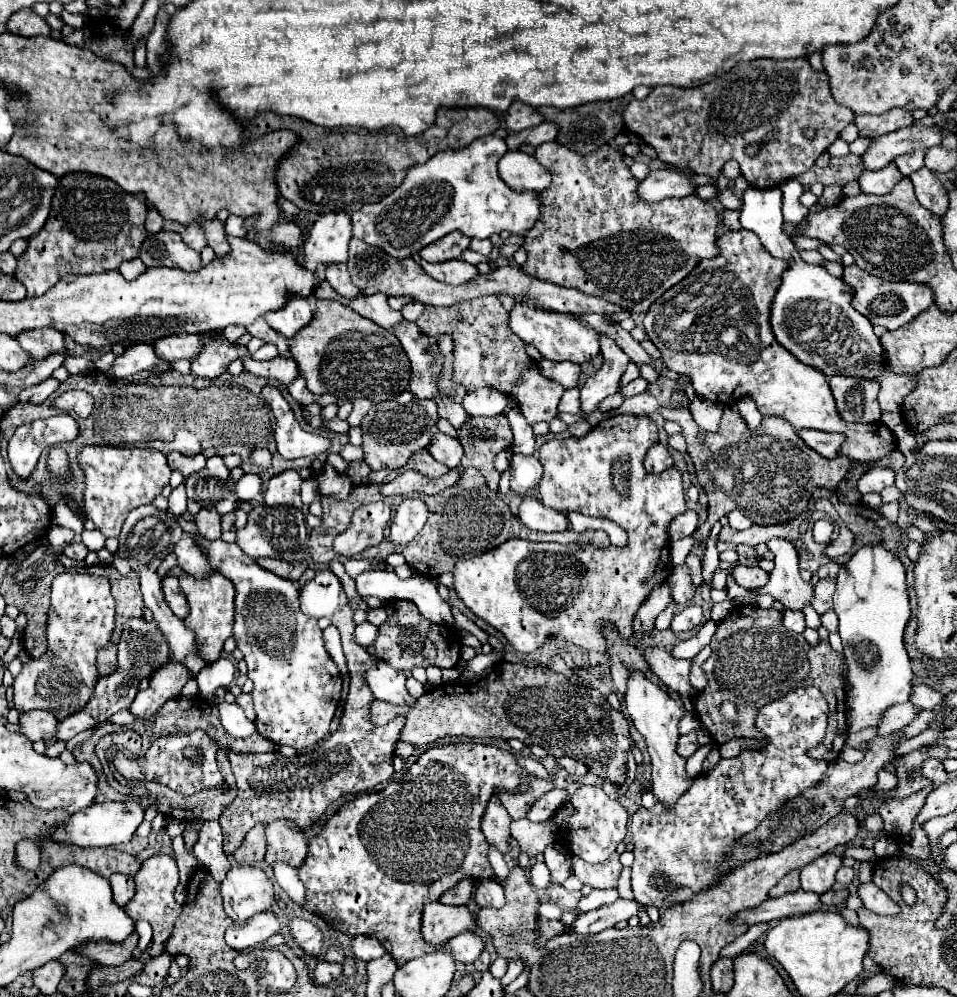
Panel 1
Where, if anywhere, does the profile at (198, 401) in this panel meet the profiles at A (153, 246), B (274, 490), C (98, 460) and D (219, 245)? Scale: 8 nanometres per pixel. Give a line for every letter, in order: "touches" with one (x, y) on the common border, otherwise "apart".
A: apart
B: touches (281, 472)
C: touches (107, 445)
D: apart

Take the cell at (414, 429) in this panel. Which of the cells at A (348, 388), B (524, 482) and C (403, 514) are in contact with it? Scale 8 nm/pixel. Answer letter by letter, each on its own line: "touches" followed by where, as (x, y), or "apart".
A: touches (384, 400)
B: apart
C: apart

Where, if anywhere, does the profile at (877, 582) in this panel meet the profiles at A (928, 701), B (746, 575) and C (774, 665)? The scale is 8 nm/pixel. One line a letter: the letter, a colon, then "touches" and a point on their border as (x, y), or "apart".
A: touches (910, 690)
B: apart
C: touches (846, 714)

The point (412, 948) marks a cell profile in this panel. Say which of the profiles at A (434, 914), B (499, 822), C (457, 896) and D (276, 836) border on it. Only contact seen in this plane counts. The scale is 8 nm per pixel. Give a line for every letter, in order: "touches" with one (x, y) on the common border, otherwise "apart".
A: touches (421, 924)
B: touches (482, 819)
C: touches (456, 884)
D: touches (305, 854)

